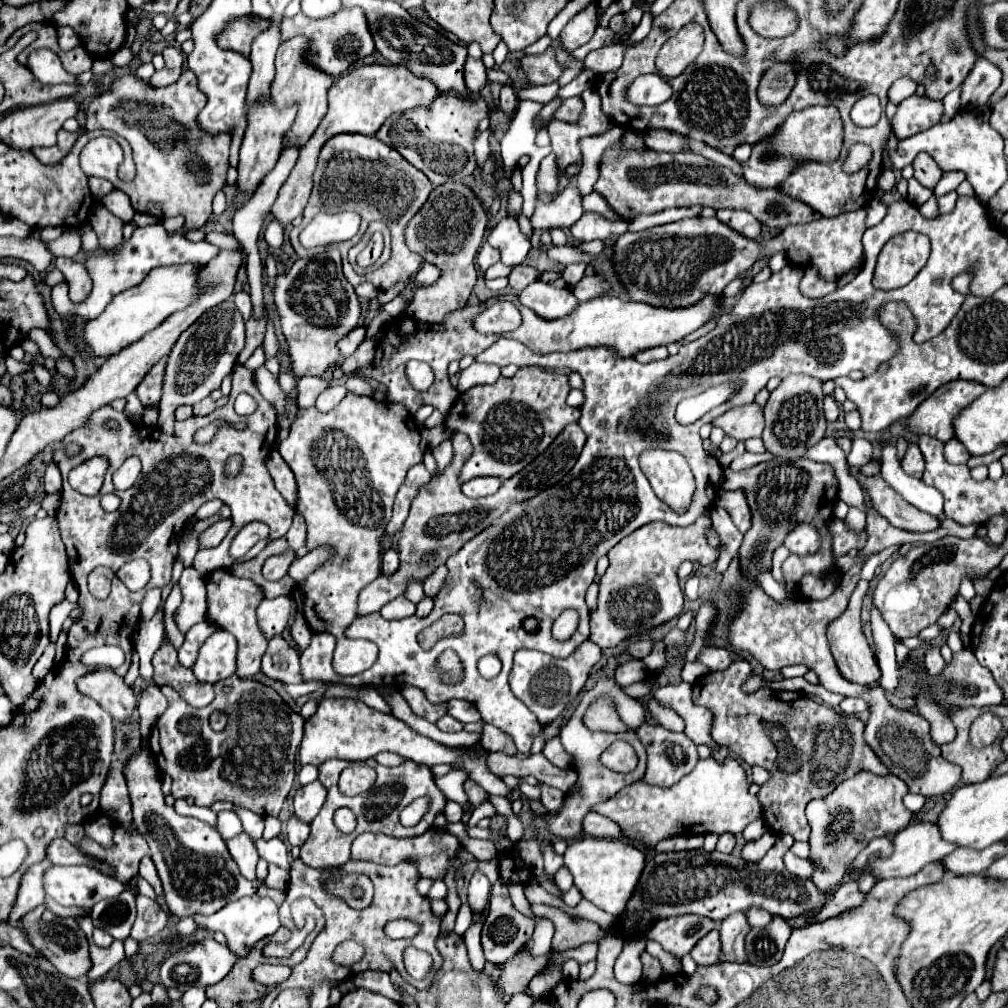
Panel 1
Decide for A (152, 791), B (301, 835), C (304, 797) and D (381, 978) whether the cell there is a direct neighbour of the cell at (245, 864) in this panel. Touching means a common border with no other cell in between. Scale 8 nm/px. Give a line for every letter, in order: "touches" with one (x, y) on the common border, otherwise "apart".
A: touches (236, 863)
B: apart
C: apart
D: apart

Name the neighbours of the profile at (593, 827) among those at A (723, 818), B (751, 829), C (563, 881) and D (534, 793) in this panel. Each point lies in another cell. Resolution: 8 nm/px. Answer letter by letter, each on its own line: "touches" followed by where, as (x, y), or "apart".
A: touches (612, 820)
B: apart
C: apart
D: apart

